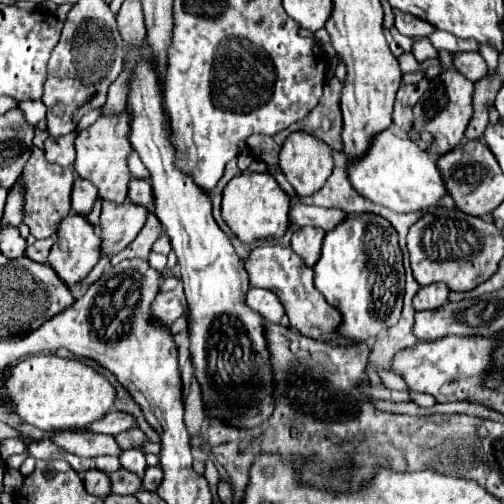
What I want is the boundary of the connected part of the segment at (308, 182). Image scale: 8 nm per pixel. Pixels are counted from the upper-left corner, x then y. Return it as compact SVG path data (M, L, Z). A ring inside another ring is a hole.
M305 131L291 133L279 153L279 167L299 197L319 191L333 171L333 155Z

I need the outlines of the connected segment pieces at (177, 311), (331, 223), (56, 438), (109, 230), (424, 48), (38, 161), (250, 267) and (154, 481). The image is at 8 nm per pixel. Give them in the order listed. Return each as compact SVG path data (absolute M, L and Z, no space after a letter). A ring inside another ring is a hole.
M181 289L159 293L153 301L153 317L161 321L163 325L171 325L175 319L179 319L185 313L185 295Z
M297 203L289 211L289 219L291 219L291 225L295 225L295 227L297 225L299 227L311 225L311 227L321 227L321 229L329 231L345 219L345 213L339 209L327 209L327 207Z
M59 431L53 435L53 443L63 451L69 451L77 457L101 457L101 455L119 455L121 449L117 447L115 439L109 435L99 433L85 433L85 431Z
M103 201L101 211L101 229L103 229L103 243L101 251L107 257L113 257L121 249L125 249L141 231L147 221L147 209L133 201L113 203Z
M427 37L415 39L411 53L415 55L415 59L417 59L419 63L423 63L423 61L427 61L427 59L431 59L431 57L437 57L437 49L431 45L431 41L429 41Z
M35 149L35 151L23 169L23 179L25 179L25 189L27 189L23 221L31 227L31 235L35 239L45 239L45 237L53 235L57 231L59 223L71 213L71 189L73 189L73 181L75 181L75 169L73 167L61 169L59 165L49 165L45 161L43 151L39 151L39 149Z
M269 245L269 247L257 247L251 251L249 259L245 261L249 279L255 287L269 289L277 293L281 299L285 313L289 317L289 323L295 331L309 339L319 339L321 335L331 335L337 331L341 325L341 313L331 307L325 297L317 291L313 285L313 269L307 267L297 253L293 253L291 247L279 247L279 245Z
M147 467L145 475L143 475L143 489L145 491L155 491L159 485L161 485L161 479L163 479L163 471L161 467Z

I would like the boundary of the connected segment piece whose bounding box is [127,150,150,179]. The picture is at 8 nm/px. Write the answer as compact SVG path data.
M132 151L128 156L128 167L133 177L139 179L149 179L150 174L148 169L144 166L136 151Z

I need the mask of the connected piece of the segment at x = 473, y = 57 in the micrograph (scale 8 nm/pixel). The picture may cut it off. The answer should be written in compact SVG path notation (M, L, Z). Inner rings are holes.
M455 53L455 65L473 83L487 75L487 63L479 53Z

